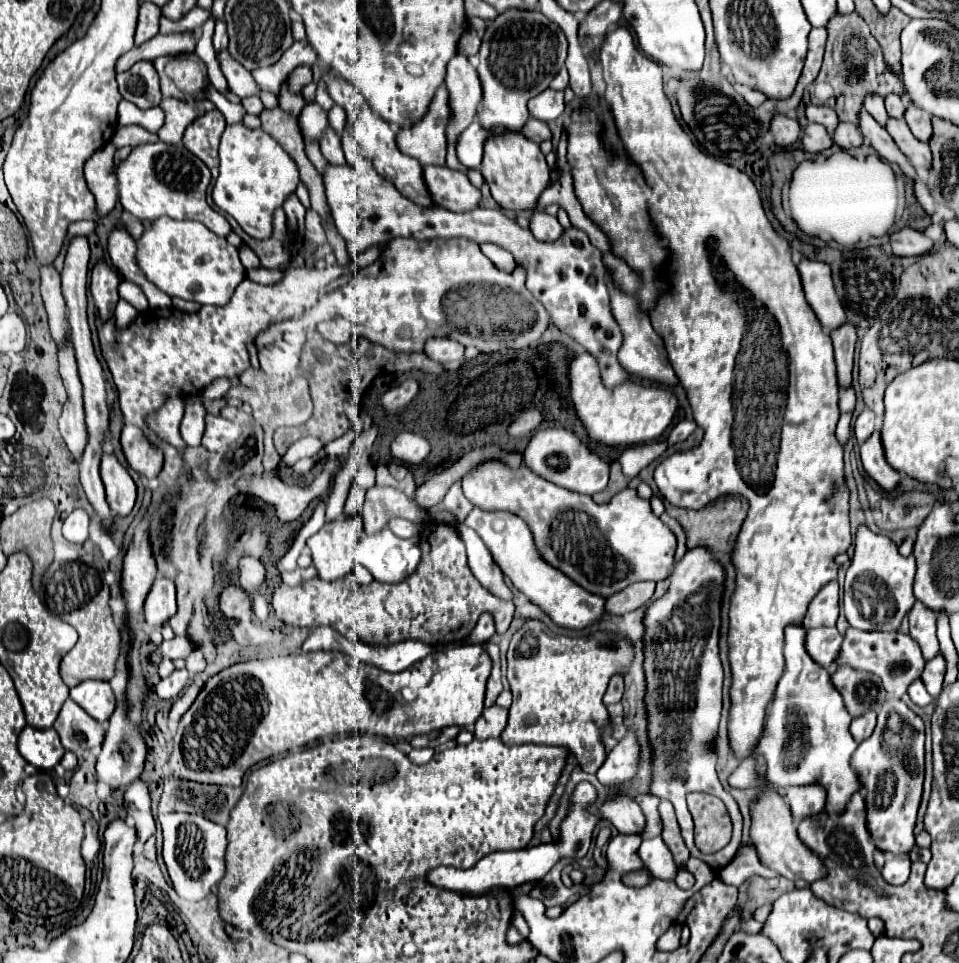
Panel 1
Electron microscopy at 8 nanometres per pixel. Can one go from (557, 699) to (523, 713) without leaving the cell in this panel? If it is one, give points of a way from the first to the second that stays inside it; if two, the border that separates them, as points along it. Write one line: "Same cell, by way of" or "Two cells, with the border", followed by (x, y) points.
Same cell, by way of (539, 699), (525, 707)

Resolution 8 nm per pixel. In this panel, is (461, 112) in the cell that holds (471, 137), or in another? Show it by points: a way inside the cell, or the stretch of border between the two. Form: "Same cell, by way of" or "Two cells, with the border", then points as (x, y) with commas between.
Two cells, with the border (467, 171), (467, 168), (460, 164), (460, 161), (456, 156), (455, 143), (457, 137), (473, 121), (476, 120)

